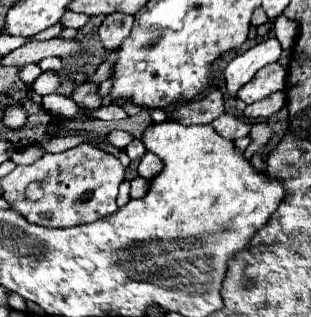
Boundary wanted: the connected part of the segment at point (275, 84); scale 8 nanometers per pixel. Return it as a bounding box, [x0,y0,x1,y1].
[237,62,287,104]

